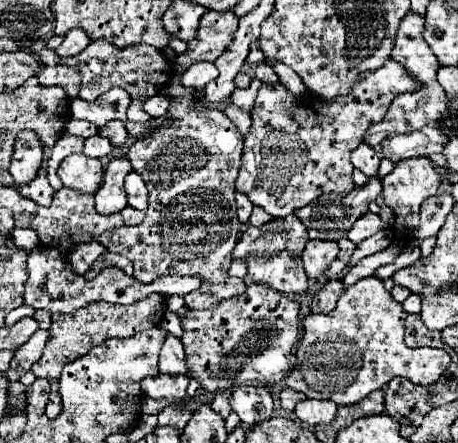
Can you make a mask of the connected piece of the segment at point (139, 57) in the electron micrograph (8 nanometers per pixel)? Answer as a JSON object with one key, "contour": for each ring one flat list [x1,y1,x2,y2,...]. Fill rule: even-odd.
{"contour":[[96,40,96,42,90,42,80,54,76,54,72,58,58,58,56,52,48,50,44,42,38,42,32,48,44,64,48,64,48,66,54,66,54,64,72,66,82,74,82,88,80,88,82,100,94,100,94,98,106,94,114,86,124,88,132,98,130,120,134,120,134,122,148,122,150,120,150,114,144,110,146,98,158,94,170,82,170,78,174,74,172,62,158,48,154,48,150,44,136,44,134,48,122,50,122,48,114,48,114,44,110,44,110,42]]}

